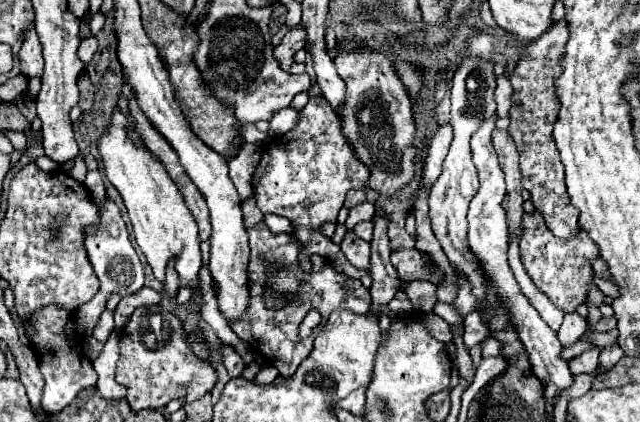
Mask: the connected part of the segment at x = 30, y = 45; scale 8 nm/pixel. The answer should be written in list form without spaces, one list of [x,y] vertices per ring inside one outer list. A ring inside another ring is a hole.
[[[33,29],[27,31],[23,49],[19,51],[19,63],[21,63],[21,75],[27,79],[43,75],[43,49],[41,49],[39,37]]]

